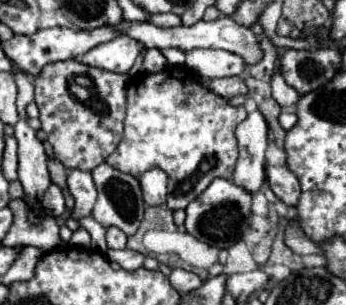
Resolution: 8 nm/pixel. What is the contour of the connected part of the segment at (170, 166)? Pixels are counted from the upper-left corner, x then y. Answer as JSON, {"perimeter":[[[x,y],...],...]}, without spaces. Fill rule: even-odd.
{"perimeter":[[[165,68],[155,74],[137,74],[133,76],[135,98],[127,98],[127,116],[125,116],[125,134],[115,150],[105,162],[119,172],[141,176],[151,168],[161,168],[169,176],[169,194],[167,206],[171,210],[187,208],[191,200],[195,200],[215,178],[231,178],[235,160],[237,160],[237,140],[235,128],[239,122],[247,118],[247,110],[243,106],[229,106],[225,98],[205,90],[197,78],[179,76],[179,68]]]}

